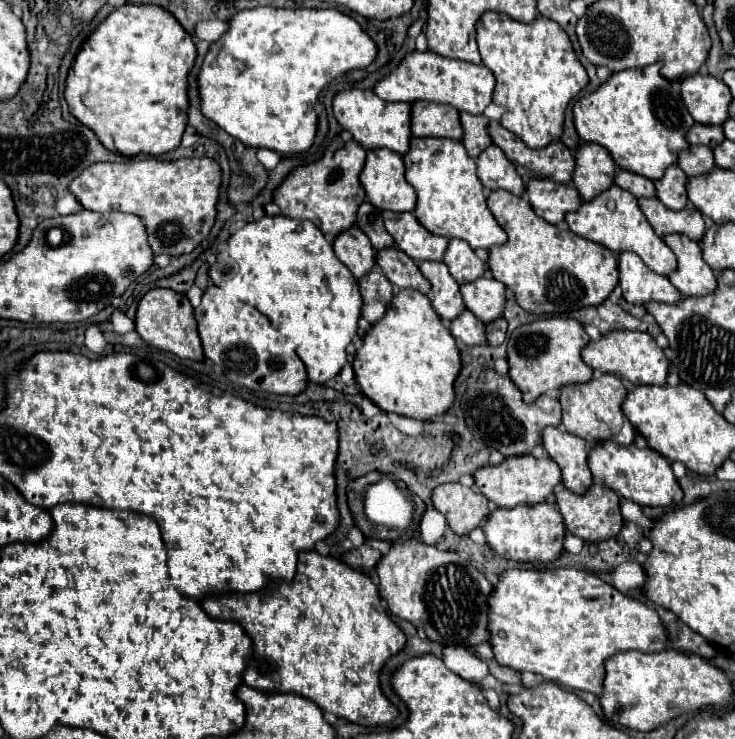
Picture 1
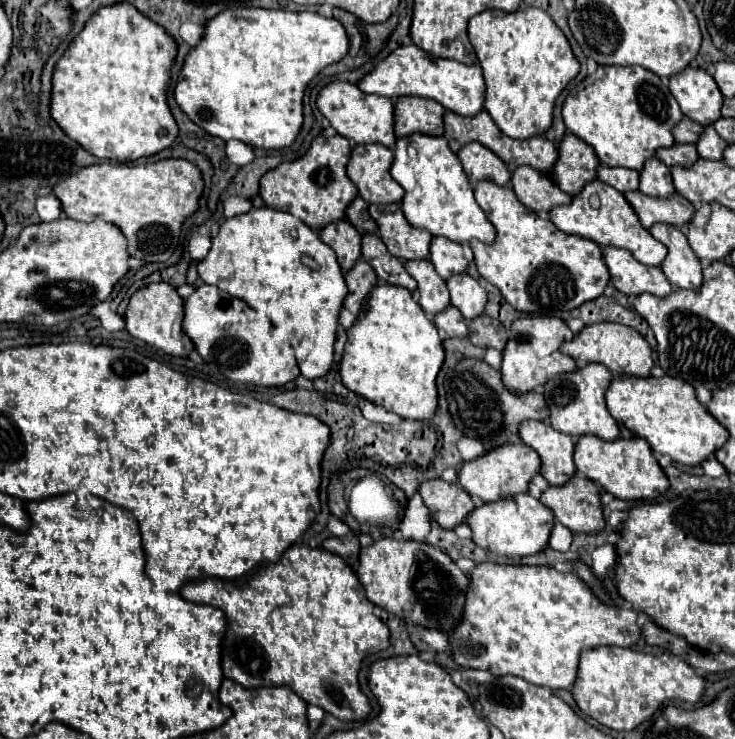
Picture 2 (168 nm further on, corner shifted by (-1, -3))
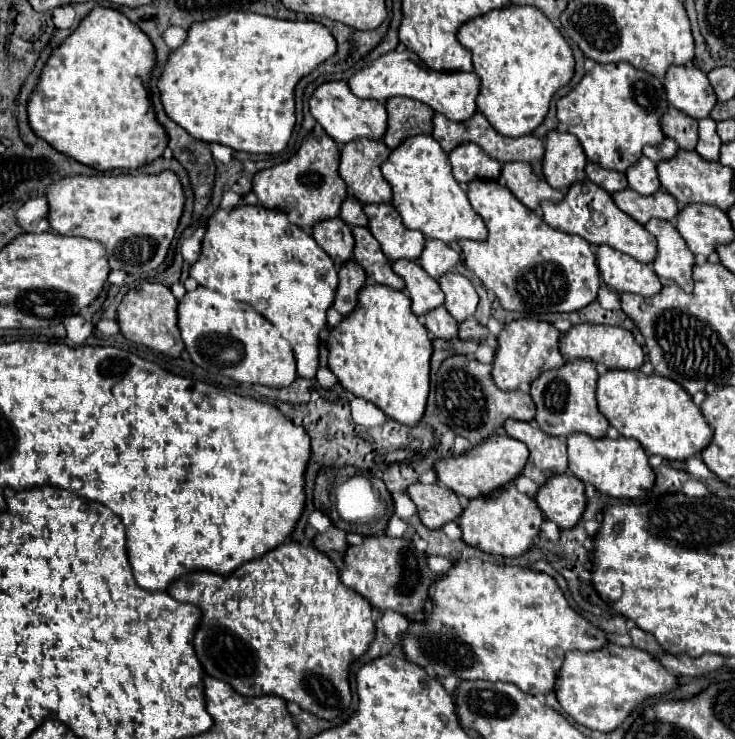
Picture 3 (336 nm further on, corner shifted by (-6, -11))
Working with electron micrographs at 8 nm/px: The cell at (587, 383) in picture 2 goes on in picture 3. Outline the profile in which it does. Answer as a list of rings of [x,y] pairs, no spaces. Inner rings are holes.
[[[567,361],[563,367],[555,371],[545,371],[531,383],[531,399],[535,401],[537,425],[553,437],[567,437],[571,433],[587,433],[591,437],[605,437],[607,433],[607,419],[599,413],[595,401],[595,385],[597,385],[597,369],[591,361]]]

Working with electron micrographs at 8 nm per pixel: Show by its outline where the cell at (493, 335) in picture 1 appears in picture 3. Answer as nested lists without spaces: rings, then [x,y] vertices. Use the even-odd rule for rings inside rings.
[[[473,317],[459,323],[459,339],[479,339],[489,343],[493,349],[497,347],[497,337],[491,335],[485,327],[481,327]]]

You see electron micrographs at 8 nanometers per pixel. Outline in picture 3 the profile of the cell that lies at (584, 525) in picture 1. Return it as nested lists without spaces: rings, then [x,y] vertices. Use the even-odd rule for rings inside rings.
[[[559,473],[551,475],[551,479],[539,487],[535,501],[549,521],[557,523],[561,529],[569,529],[581,519],[587,497],[583,483],[575,475]]]

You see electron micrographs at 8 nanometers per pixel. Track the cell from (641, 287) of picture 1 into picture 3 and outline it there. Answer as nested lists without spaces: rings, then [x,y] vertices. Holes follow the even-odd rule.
[[[599,245],[595,255],[597,255],[599,273],[609,287],[617,291],[637,293],[643,297],[651,297],[661,291],[659,277],[655,275],[651,265],[639,263],[633,257],[609,245]]]

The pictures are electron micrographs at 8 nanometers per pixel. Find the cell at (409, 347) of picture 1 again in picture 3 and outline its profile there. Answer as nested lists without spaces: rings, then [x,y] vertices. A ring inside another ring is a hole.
[[[363,285],[357,309],[327,337],[327,367],[353,395],[377,405],[389,419],[417,425],[429,393],[429,359],[433,353],[425,325],[411,313],[411,299],[397,289]]]

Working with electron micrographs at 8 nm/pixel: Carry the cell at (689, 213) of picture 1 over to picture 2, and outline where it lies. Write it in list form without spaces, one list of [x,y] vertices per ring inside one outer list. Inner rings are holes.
[[[630,191],[624,195],[628,203],[634,207],[640,223],[648,229],[654,223],[666,223],[666,225],[678,225],[678,229],[686,229],[694,215],[694,205],[688,199],[682,199],[682,195],[672,195],[670,199],[656,199],[646,197],[640,191]]]

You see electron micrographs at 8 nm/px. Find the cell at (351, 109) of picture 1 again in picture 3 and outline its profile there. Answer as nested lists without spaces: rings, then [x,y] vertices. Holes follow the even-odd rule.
[[[329,81],[319,85],[311,99],[309,99],[309,111],[321,123],[321,127],[327,131],[327,135],[337,143],[345,145],[349,141],[355,141],[359,137],[365,139],[381,139],[381,135],[387,129],[387,111],[381,101],[371,99],[359,99],[355,97],[345,81]]]

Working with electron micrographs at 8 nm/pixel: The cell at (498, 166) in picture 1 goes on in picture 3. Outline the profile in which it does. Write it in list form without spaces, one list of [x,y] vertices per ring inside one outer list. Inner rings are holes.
[[[461,143],[449,153],[453,167],[453,177],[459,183],[469,183],[473,179],[499,179],[501,165],[487,157],[477,143]]]

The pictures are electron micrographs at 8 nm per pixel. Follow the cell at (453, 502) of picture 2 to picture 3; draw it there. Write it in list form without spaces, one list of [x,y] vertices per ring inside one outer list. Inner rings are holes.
[[[413,483],[407,487],[407,495],[417,505],[417,515],[421,523],[429,529],[441,529],[445,523],[455,521],[463,511],[459,497],[441,483]]]

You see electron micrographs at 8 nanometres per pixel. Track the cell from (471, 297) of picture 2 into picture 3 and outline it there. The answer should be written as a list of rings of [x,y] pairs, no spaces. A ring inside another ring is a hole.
[[[447,273],[441,275],[439,279],[439,287],[445,293],[445,303],[443,307],[461,323],[467,317],[473,317],[479,297],[473,289],[473,285],[469,283],[467,277],[463,277],[461,273]]]

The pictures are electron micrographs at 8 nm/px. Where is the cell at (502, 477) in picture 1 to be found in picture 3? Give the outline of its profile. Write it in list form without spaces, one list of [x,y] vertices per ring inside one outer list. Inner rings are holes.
[[[495,433],[491,435],[491,439],[483,439],[483,443],[473,445],[471,449],[467,449],[461,455],[451,455],[447,459],[441,459],[433,465],[439,483],[443,483],[445,487],[449,487],[451,491],[455,491],[457,495],[465,497],[465,499],[475,499],[475,497],[483,497],[489,495],[491,491],[499,489],[501,485],[513,481],[517,475],[521,475],[523,465],[527,463],[527,447],[503,433]]]

